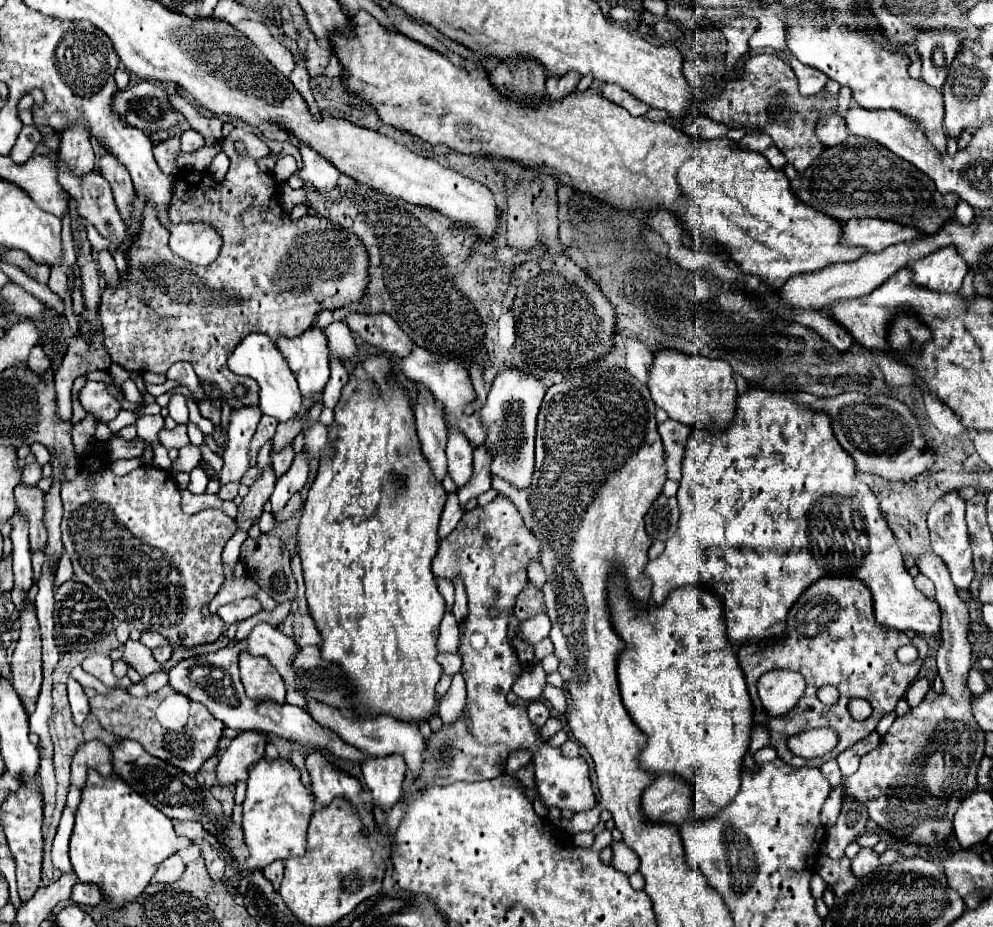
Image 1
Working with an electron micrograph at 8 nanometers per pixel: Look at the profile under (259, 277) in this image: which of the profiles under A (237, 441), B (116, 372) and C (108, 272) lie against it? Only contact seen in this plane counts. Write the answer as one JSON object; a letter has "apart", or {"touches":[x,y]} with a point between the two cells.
{"A":{"touches":[245,407]},"B":{"touches":[121,366]},"C":{"touches":[114,288]}}

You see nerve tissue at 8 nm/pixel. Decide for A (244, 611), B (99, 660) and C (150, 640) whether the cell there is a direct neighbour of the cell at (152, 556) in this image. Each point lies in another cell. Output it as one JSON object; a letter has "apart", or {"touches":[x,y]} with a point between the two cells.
{"A":{"touches":[221,618]},"B":"apart","C":{"touches":[161,635]}}

